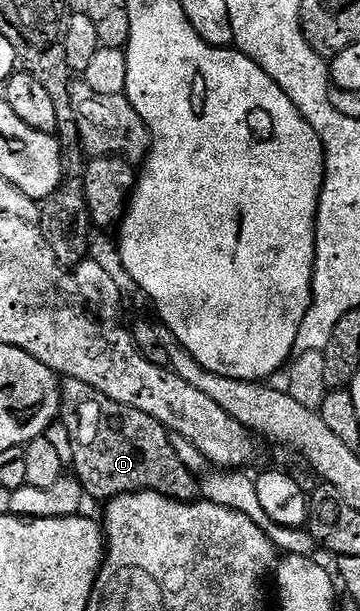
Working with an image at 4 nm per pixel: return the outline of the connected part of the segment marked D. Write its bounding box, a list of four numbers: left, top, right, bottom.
[60,378,200,501]

